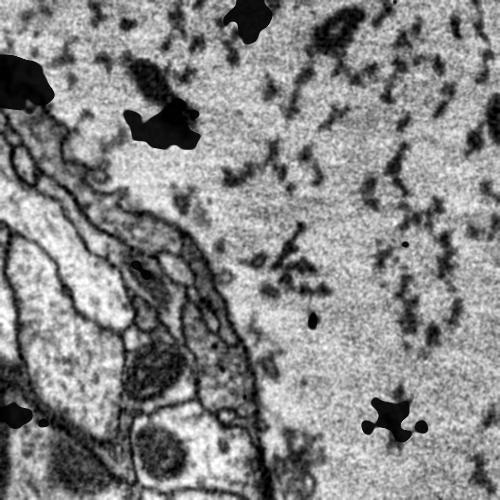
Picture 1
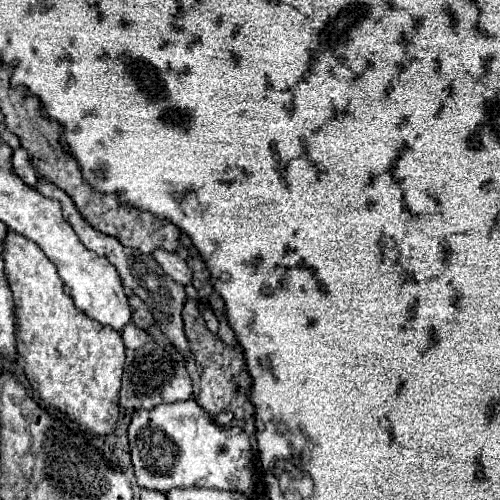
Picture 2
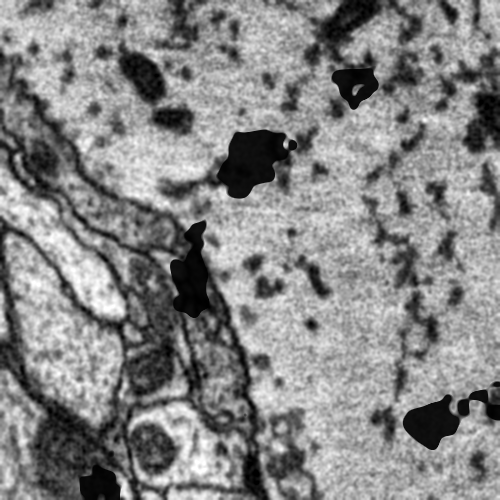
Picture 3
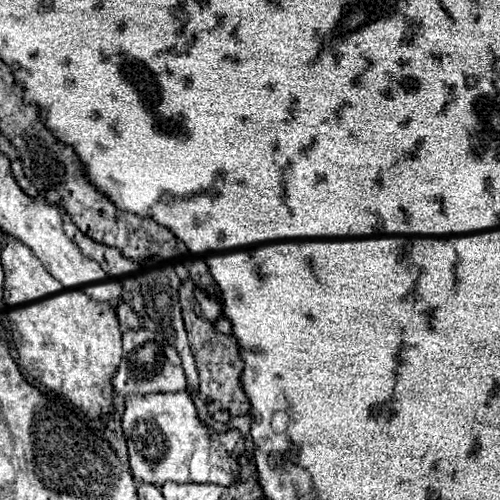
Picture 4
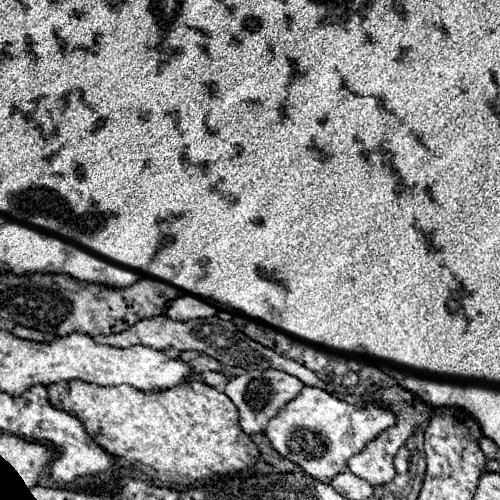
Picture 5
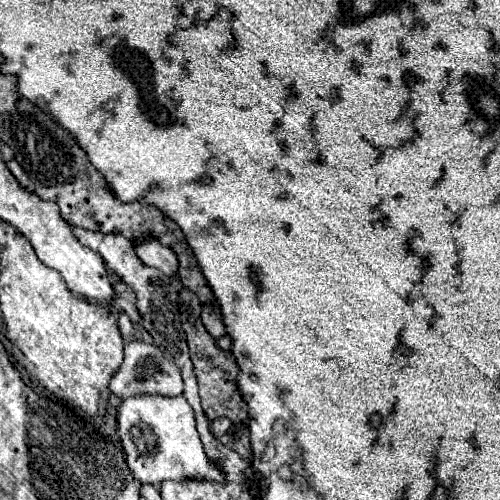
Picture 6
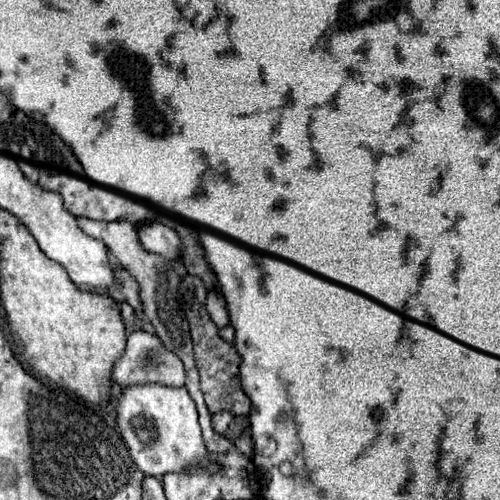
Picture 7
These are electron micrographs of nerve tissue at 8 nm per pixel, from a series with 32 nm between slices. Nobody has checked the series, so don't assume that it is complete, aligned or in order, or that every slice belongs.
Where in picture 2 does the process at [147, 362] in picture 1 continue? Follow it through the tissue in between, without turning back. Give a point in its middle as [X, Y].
[154, 375]

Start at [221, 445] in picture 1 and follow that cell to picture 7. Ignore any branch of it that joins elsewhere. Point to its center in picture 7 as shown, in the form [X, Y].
[160, 424]

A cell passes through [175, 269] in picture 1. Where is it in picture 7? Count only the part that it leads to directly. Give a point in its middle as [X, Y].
[153, 237]

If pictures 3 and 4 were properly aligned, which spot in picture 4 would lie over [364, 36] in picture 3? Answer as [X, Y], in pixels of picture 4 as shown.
[365, 42]

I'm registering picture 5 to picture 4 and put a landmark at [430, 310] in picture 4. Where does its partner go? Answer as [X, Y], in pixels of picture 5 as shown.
[428, 191]

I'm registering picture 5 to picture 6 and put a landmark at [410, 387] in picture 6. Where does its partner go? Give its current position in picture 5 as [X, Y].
[457, 257]

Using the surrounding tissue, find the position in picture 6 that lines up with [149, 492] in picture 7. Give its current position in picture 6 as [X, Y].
[147, 499]

